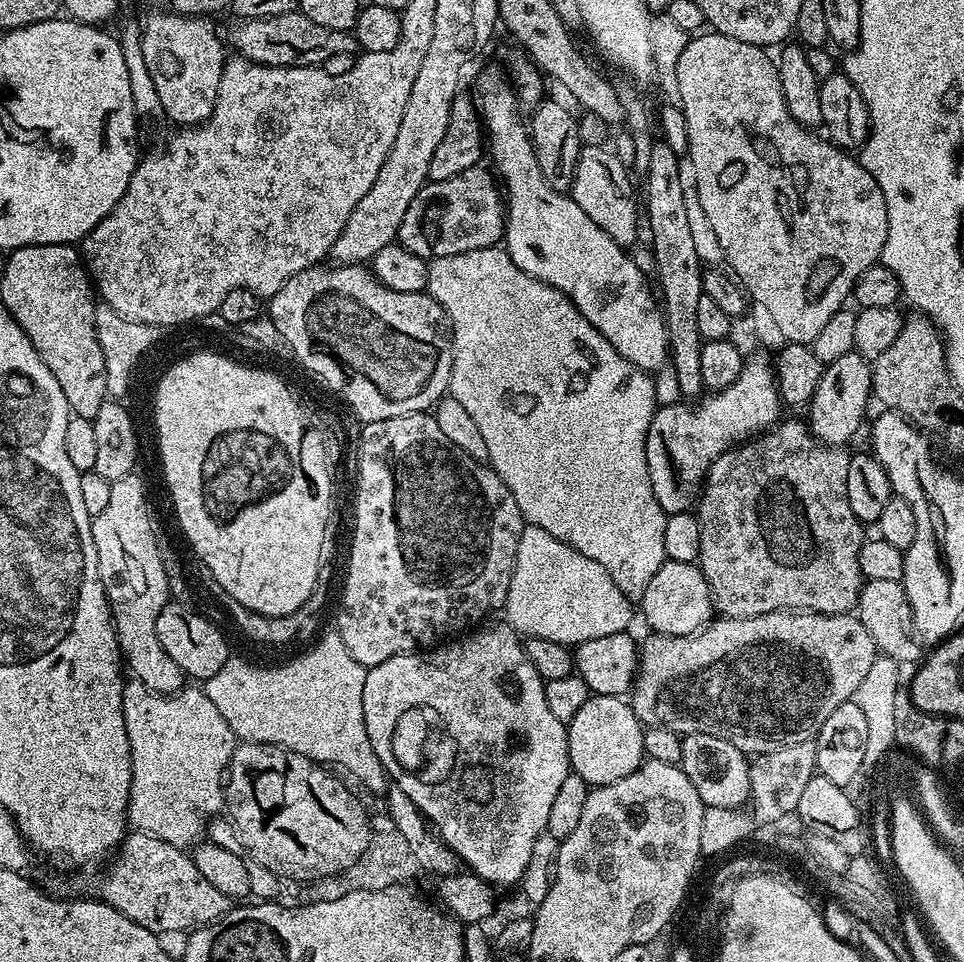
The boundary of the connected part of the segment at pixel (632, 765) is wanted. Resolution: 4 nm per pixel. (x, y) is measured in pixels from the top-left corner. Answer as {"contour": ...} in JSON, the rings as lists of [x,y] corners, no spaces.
{"contour":[[[589,695],[586,706],[574,714],[568,725],[568,762],[573,773],[585,780],[589,786],[618,782],[626,774],[644,763],[645,725],[634,714],[631,703],[619,696]]]}

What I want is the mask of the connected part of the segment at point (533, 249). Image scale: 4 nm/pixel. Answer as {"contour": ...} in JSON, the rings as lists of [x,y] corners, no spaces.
{"contour":[[[484,72],[480,76],[480,92],[479,113],[490,150],[492,146],[492,160],[497,168],[495,171],[506,193],[502,244],[514,266],[567,294],[572,305],[601,332],[614,346],[614,350],[618,350],[618,354],[622,354],[622,358],[646,373],[655,373],[666,364],[670,356],[667,322],[657,297],[652,297],[652,288],[643,270],[628,257],[629,253],[618,242],[614,242],[614,238],[610,238],[610,234],[606,234],[606,230],[602,230],[602,226],[594,226],[594,222],[583,212],[582,206],[572,200],[571,195],[559,192],[546,182],[532,149],[529,129],[520,125],[520,116],[516,113],[518,101],[511,83],[505,77],[503,80],[496,72]]]}

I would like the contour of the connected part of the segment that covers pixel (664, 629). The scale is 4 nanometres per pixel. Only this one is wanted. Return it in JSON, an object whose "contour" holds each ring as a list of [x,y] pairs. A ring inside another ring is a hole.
{"contour":[[[665,559],[664,564],[658,566],[658,574],[650,578],[650,586],[646,586],[646,594],[639,600],[638,608],[644,611],[649,629],[664,636],[693,636],[714,616],[712,591],[699,567],[669,559]]]}

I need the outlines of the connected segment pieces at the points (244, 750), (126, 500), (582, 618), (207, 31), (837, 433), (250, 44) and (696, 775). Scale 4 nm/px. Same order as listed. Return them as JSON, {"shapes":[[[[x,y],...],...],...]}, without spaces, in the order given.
{"shapes":[[[[237,743],[226,773],[226,816],[242,842],[247,859],[262,862],[281,878],[313,882],[358,864],[370,842],[370,812],[323,764],[277,744]]],[[[138,475],[112,481],[106,510],[92,517],[92,537],[98,554],[98,574],[127,671],[129,668],[131,675],[141,680],[150,691],[171,694],[185,687],[186,677],[178,662],[174,662],[174,658],[162,650],[162,642],[158,642],[156,619],[170,600],[168,580],[160,557],[162,548],[156,545],[156,532],[148,513],[148,492],[144,489],[143,478]]],[[[529,524],[524,527],[522,538],[518,538],[518,554],[514,562],[514,574],[510,578],[510,590],[502,609],[503,615],[508,615],[506,617],[507,623],[515,628],[521,637],[546,638],[550,642],[558,642],[565,646],[590,642],[594,638],[606,638],[606,634],[618,634],[619,632],[628,632],[631,629],[632,608],[634,612],[633,601],[628,600],[626,594],[622,594],[622,590],[618,590],[618,586],[614,586],[614,578],[610,578],[610,574],[606,574],[606,570],[601,564],[594,562],[594,558],[586,558],[586,554],[574,550],[574,546],[570,546],[566,542],[558,542],[558,538],[554,538],[554,534],[546,534],[546,530],[542,530],[538,526]]],[[[156,10],[148,21],[144,20],[143,36],[141,38],[141,50],[145,55],[145,62],[154,87],[158,90],[158,97],[162,100],[164,113],[169,121],[176,126],[191,126],[201,124],[208,120],[216,105],[218,98],[218,82],[222,78],[224,61],[226,59],[225,41],[216,33],[216,28],[211,24],[207,15],[184,16],[172,12]]],[[[855,350],[847,352],[838,358],[838,362],[825,367],[818,382],[818,390],[814,390],[807,405],[806,423],[820,443],[829,446],[847,445],[847,440],[859,430],[868,412],[868,400],[872,399],[872,364]]],[[[299,10],[261,20],[240,20],[229,30],[228,36],[226,32],[226,40],[246,59],[279,68],[315,68],[322,66],[333,54],[355,53],[358,48],[352,32],[326,30],[326,26],[306,18]]],[[[689,732],[682,738],[682,742],[679,765],[690,778],[691,785],[698,791],[705,807],[734,810],[743,807],[751,799],[751,765],[744,752],[727,740],[710,734]]]]}

